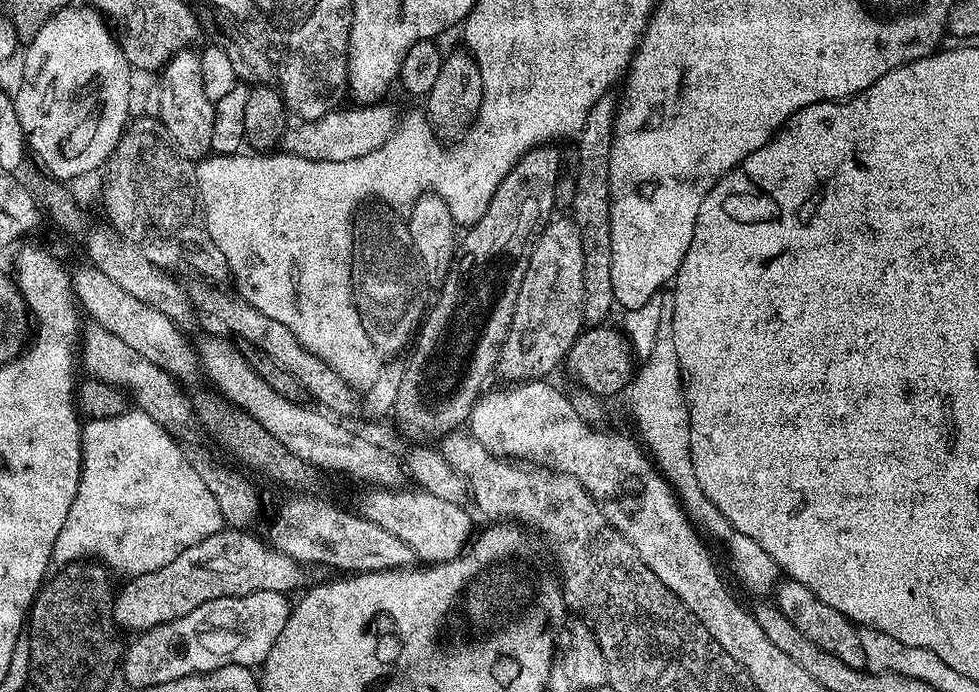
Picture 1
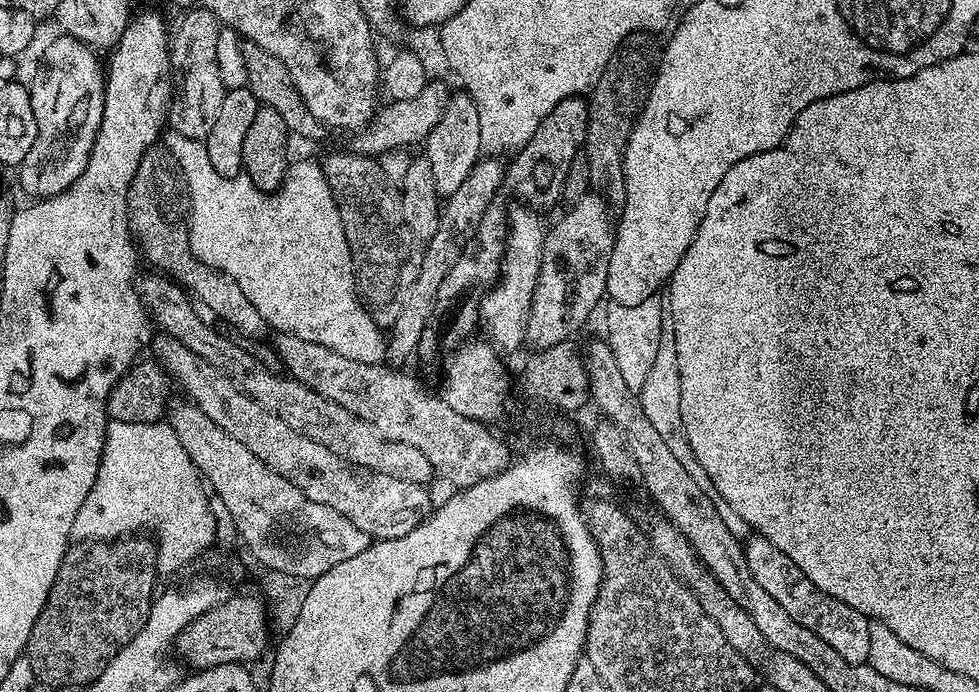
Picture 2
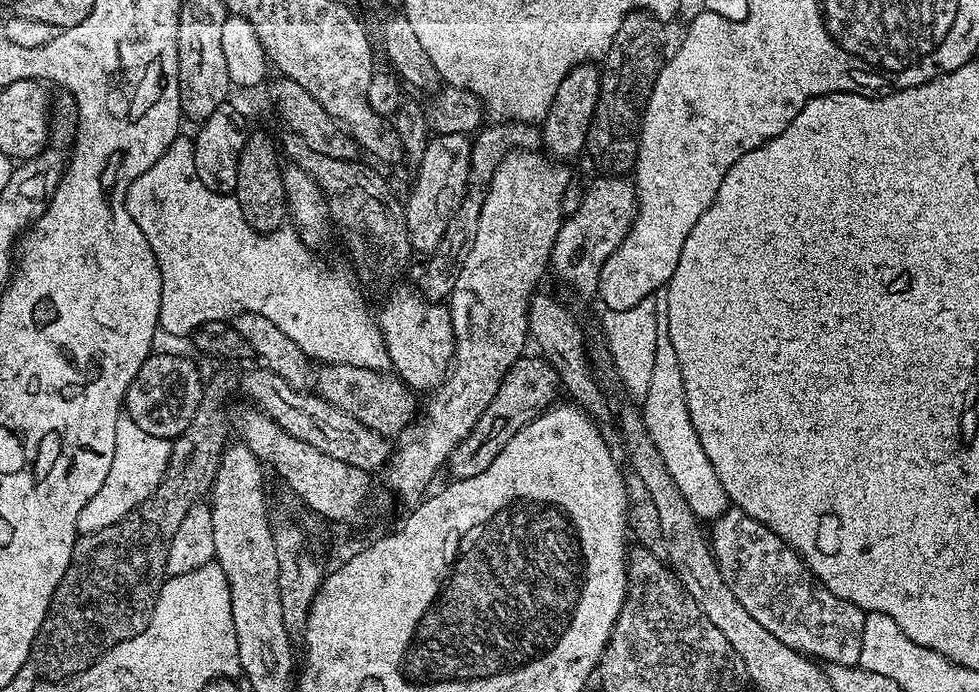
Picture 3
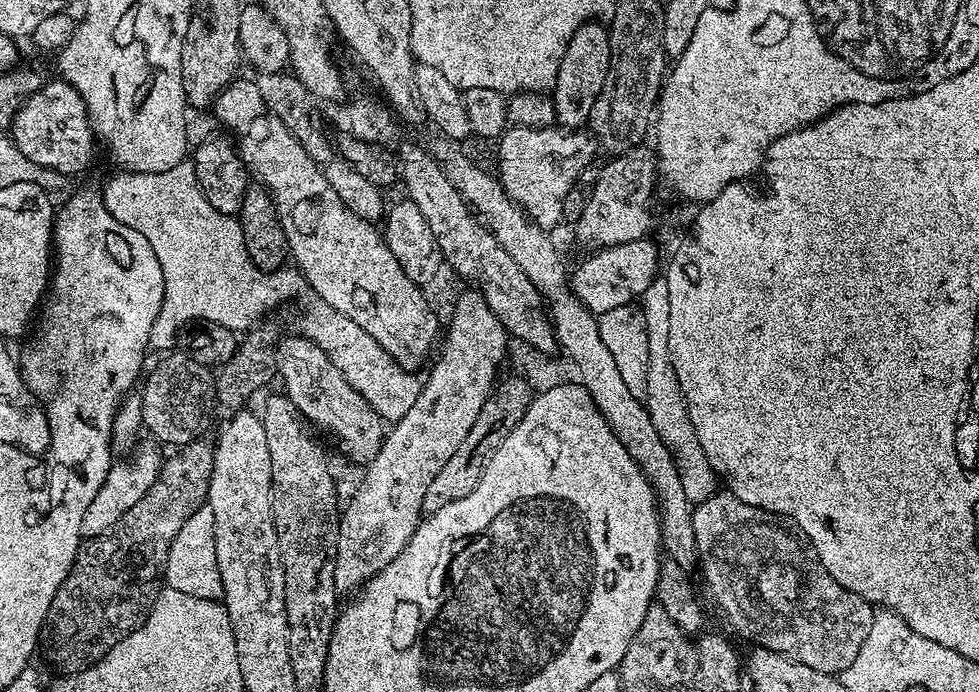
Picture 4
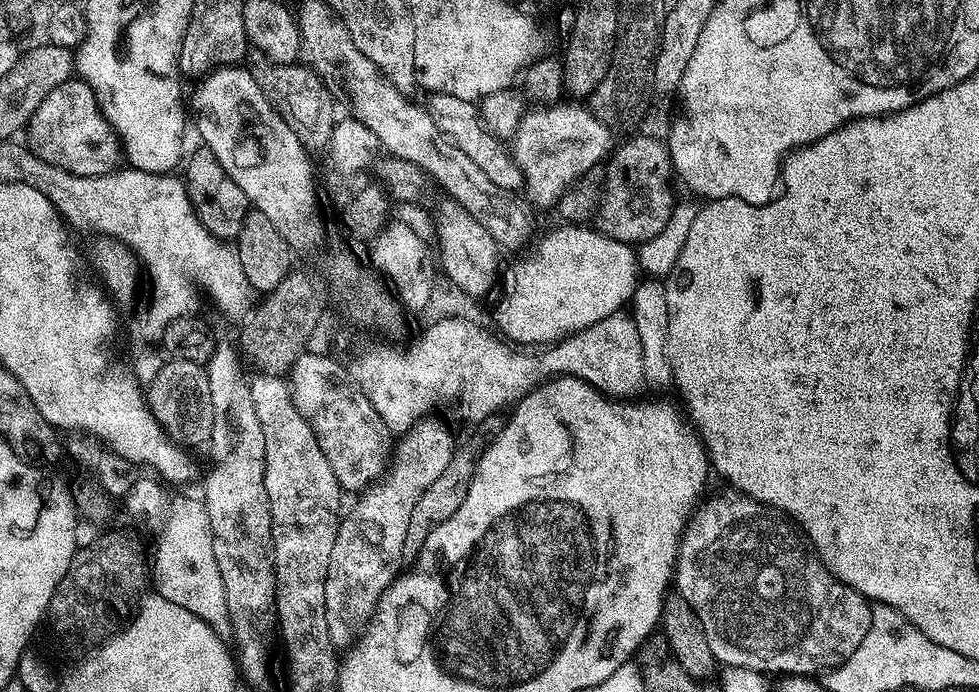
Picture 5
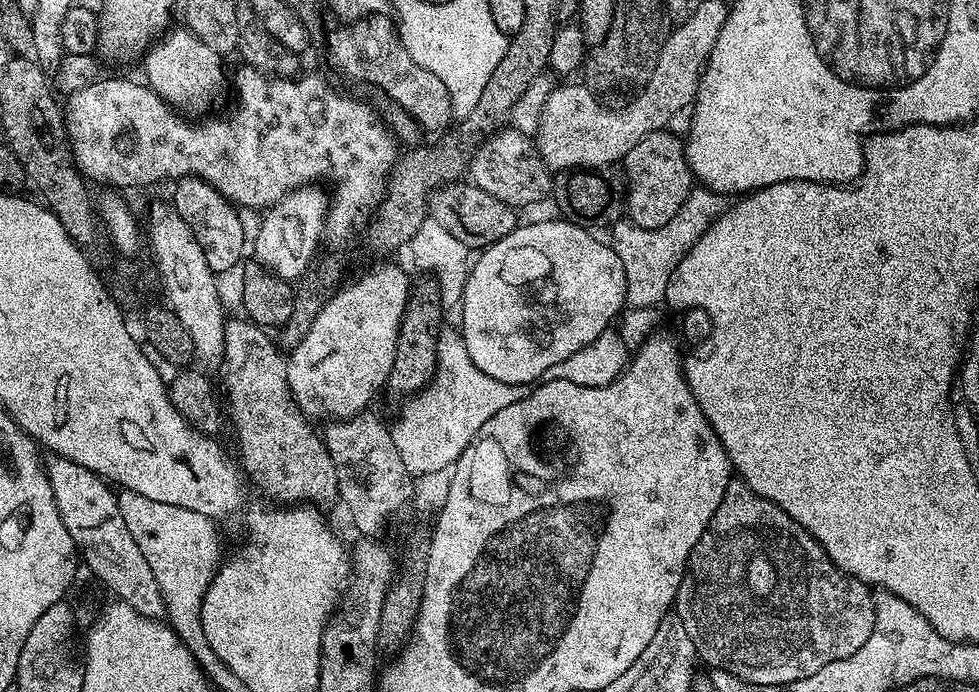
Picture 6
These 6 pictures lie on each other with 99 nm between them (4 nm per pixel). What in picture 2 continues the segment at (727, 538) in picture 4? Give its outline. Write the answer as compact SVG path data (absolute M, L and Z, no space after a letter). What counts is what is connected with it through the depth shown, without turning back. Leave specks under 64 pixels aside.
M755 534L749 537L744 544L744 553L750 566L750 574L754 574L758 586L762 586L762 590L766 590L766 594L770 594L770 598L774 598L774 602L778 602L778 606L782 606L782 610L786 610L786 614L794 618L794 622L806 626L806 630L814 630L814 634L818 634L818 638L822 638L826 646L834 646L834 650L838 650L838 654L842 654L846 662L868 663L870 654L868 617L854 610L854 606L846 606L846 602L838 602L838 598L818 590L818 586L814 586L814 582L810 582L810 578L806 578L806 574L802 574L802 570L798 570L798 566L794 566L794 562L790 562L790 558L782 554L778 546L774 546L774 542Z

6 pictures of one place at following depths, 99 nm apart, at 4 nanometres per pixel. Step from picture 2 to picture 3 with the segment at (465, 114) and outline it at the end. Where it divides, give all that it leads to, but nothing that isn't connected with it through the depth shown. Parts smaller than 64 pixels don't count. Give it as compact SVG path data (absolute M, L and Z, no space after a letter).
M465 133L436 134L429 139L418 171L420 177L416 180L416 186L409 194L404 204L404 221L408 227L408 237L413 249L417 253L431 254L442 242L446 234L446 226L449 225L454 212L462 205L464 197L468 193L469 184L467 175L470 174L472 140Z

